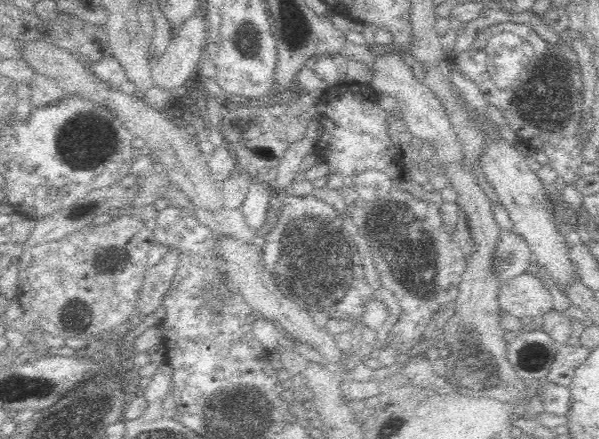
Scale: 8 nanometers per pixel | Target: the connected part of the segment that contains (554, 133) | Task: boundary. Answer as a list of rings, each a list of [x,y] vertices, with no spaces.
[[[511,22],[496,24],[483,29],[478,34],[481,43],[493,38],[496,34],[512,33],[518,35],[535,48],[535,58],[529,61],[525,67],[525,76],[520,76],[517,82],[513,82],[507,90],[489,90],[489,104],[499,108],[503,114],[503,120],[509,128],[521,138],[529,150],[539,149],[547,154],[549,164],[555,167],[557,176],[563,178],[564,186],[574,185],[581,178],[580,166],[582,163],[582,147],[579,139],[575,136],[581,130],[580,120],[582,113],[582,76],[580,73],[580,64],[578,56],[572,48],[572,44],[564,44],[561,40],[556,44],[547,43],[539,34],[529,26],[524,24],[515,24]]]

